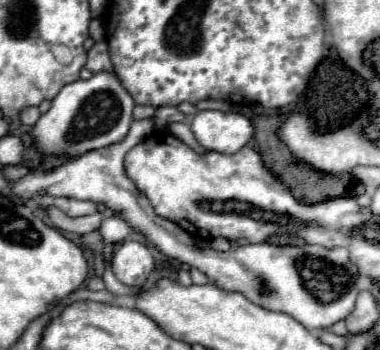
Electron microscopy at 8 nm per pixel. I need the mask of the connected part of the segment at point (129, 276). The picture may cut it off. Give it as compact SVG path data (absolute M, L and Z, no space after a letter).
M125 241L113 253L113 273L121 283L129 287L145 285L153 269L155 259L151 251L139 241Z

